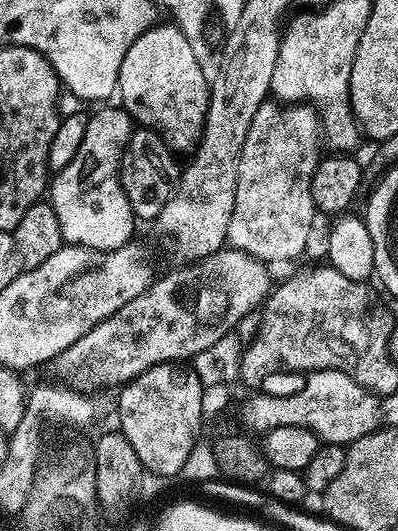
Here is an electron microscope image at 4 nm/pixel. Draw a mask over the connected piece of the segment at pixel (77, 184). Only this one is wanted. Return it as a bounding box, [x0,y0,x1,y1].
[50,109,138,250]

